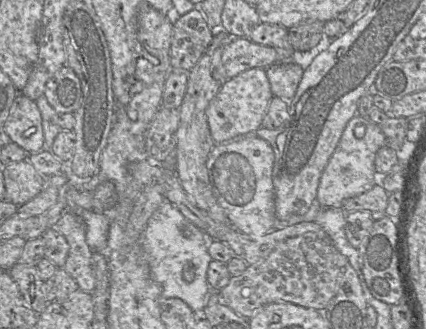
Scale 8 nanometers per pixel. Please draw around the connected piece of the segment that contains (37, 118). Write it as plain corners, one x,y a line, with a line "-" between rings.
21,93
18,94
2,126
10,140
22,147
28,154
43,150
42,117
34,100

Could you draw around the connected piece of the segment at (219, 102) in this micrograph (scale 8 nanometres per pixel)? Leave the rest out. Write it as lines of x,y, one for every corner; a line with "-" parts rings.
251,68
222,82
219,91
206,109
210,134
215,144
226,143
253,134
262,126
272,97
264,68

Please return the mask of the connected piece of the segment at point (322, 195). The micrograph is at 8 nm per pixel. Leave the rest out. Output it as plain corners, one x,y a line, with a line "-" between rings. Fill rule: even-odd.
358,114
350,119
321,175
317,190
317,200
320,206
322,208
341,207
346,198
372,189
376,185
374,159
378,150
386,145
386,137
379,125
-
357,125
365,126
366,132
363,138
358,139
354,134

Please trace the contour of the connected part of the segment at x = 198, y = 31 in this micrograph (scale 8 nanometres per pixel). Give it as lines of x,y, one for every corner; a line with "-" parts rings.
197,7
175,17
170,46
171,68
190,71
212,40
213,30

